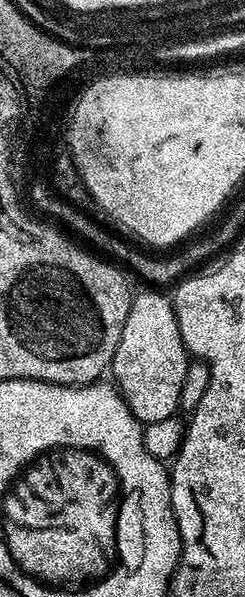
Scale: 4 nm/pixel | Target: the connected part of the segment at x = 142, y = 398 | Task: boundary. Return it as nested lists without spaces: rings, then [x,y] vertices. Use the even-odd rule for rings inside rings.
[[[140,291],[132,298],[130,315],[126,315],[126,327],[122,327],[122,339],[118,339],[118,351],[114,351],[110,366],[111,380],[141,423],[158,423],[158,419],[177,416],[182,383],[190,364],[175,307],[167,296],[160,294],[163,292],[152,292],[156,293]]]

